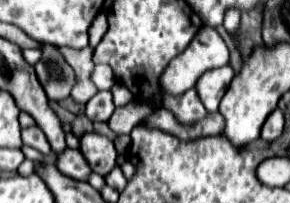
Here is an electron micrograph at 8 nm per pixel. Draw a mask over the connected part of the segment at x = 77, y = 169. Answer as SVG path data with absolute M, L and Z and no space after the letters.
M66 149L58 159L56 159L56 167L66 175L72 177L76 181L88 181L92 169L88 167L88 161L84 159L82 151L74 151L74 149Z

